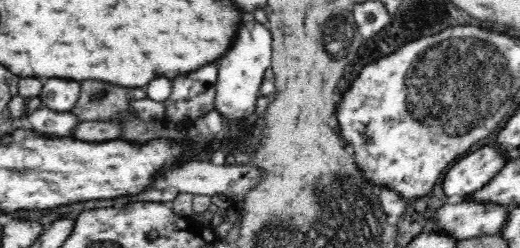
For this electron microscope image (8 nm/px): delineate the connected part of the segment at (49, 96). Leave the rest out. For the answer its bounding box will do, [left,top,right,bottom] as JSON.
[38,79,80,113]

